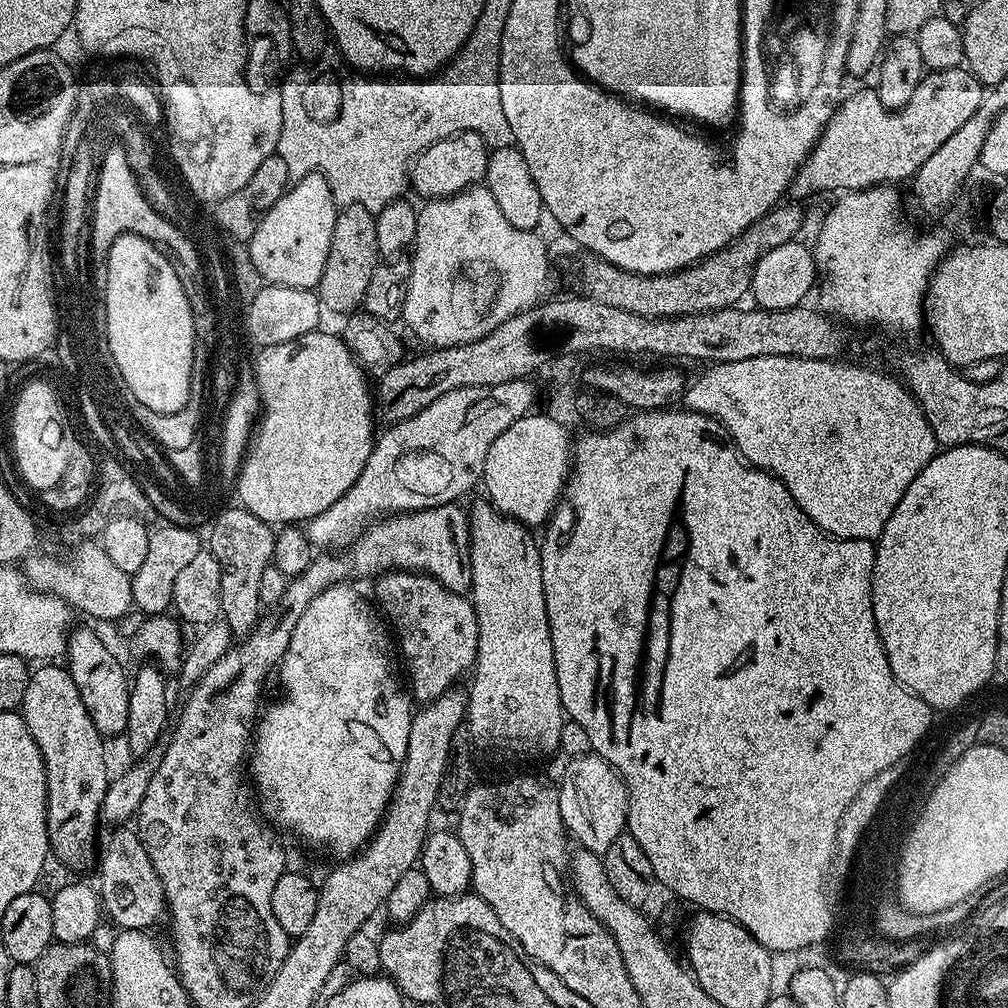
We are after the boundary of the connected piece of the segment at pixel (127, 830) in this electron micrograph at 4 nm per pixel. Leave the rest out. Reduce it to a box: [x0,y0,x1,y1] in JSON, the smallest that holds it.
[98,826,166,930]

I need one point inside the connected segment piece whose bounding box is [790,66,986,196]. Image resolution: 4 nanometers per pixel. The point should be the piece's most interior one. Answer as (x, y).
(864, 144)

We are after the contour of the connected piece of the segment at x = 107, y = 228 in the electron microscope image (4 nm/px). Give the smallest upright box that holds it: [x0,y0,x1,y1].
[90,151,181,257]

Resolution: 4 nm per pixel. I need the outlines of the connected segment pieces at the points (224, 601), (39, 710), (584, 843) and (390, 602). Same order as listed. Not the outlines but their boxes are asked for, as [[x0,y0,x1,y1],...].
[[210,506,274,638],[22,662,109,868],[558,754,628,854],[376,570,478,702]]

